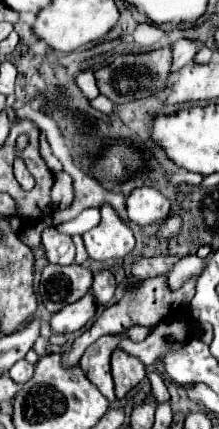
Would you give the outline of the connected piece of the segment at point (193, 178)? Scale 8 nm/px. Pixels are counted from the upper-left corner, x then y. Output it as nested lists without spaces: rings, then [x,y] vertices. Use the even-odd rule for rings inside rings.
[[[181,169],[171,176],[170,182],[175,185],[182,182],[197,185],[202,181],[202,179],[203,176],[200,174],[188,172]]]

